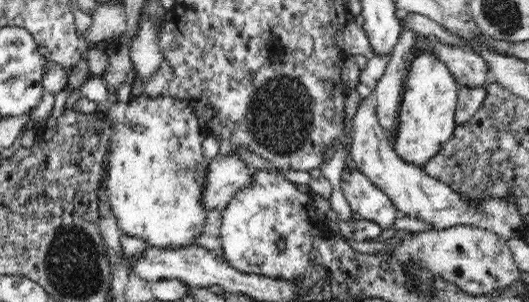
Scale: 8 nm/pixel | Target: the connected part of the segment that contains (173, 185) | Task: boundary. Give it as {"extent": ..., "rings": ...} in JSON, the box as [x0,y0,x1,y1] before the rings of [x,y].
{"extent":[65,76,209,249],"rings":[[[99,76],[88,78],[72,91],[65,103],[72,108],[79,99],[89,99],[98,105],[99,112],[111,121],[112,135],[109,145],[109,160],[106,166],[107,191],[111,209],[118,219],[120,230],[129,237],[143,239],[149,247],[157,249],[181,249],[195,246],[205,229],[208,211],[203,204],[203,193],[207,182],[209,160],[205,158],[202,141],[205,133],[196,113],[182,98],[173,96],[151,99],[145,95],[133,103],[115,103],[114,96],[107,96],[106,82]]]}

